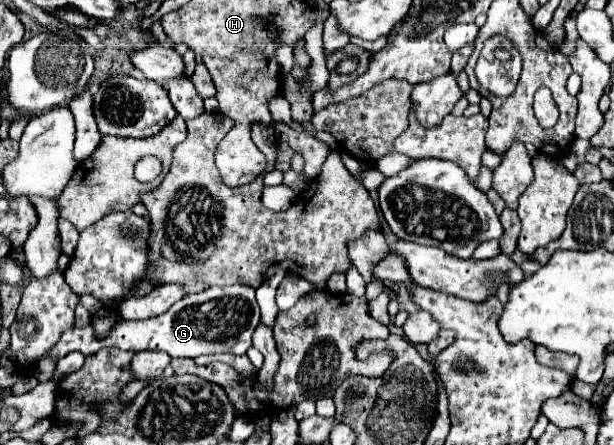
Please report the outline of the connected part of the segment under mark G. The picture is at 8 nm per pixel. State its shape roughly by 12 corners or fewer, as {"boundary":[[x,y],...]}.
{"boundary":[[250,286],[208,288],[168,312],[66,330],[42,358],[100,348],[170,358],[246,354],[260,324]]}

